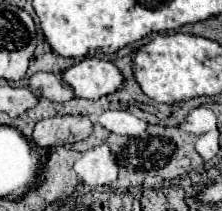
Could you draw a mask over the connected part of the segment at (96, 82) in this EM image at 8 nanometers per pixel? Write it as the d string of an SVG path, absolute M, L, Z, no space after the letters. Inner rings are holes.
M84 57L66 71L62 71L64 85L72 87L76 97L100 99L122 89L122 73L112 61Z

